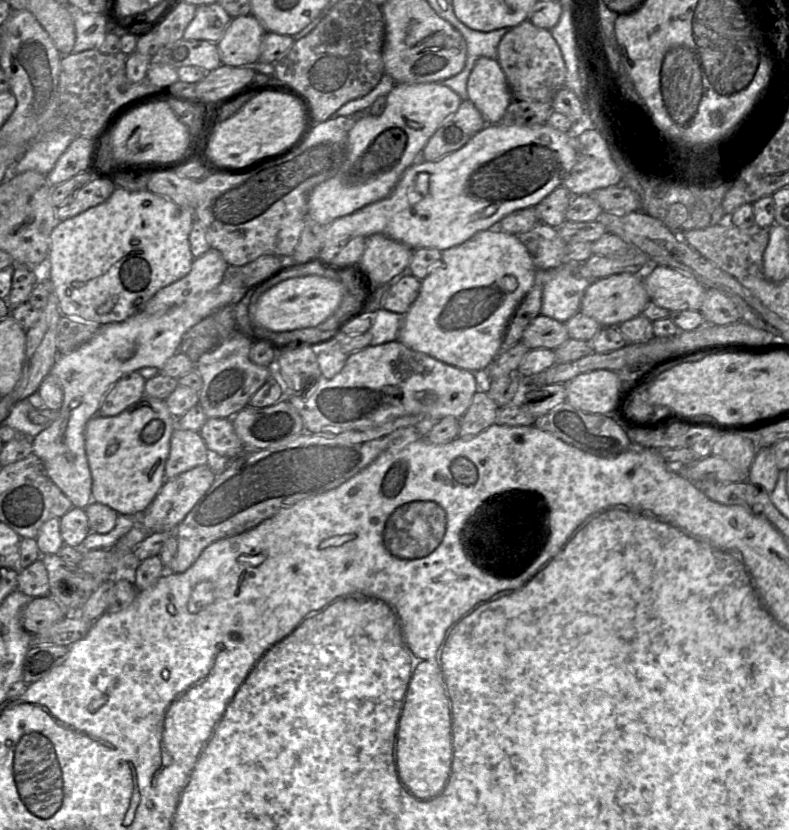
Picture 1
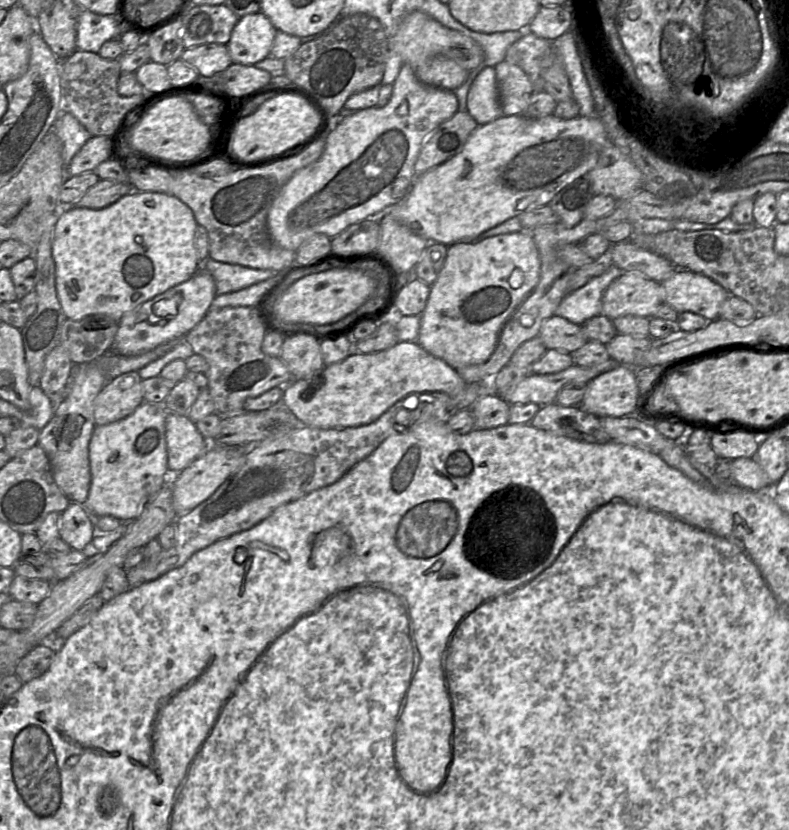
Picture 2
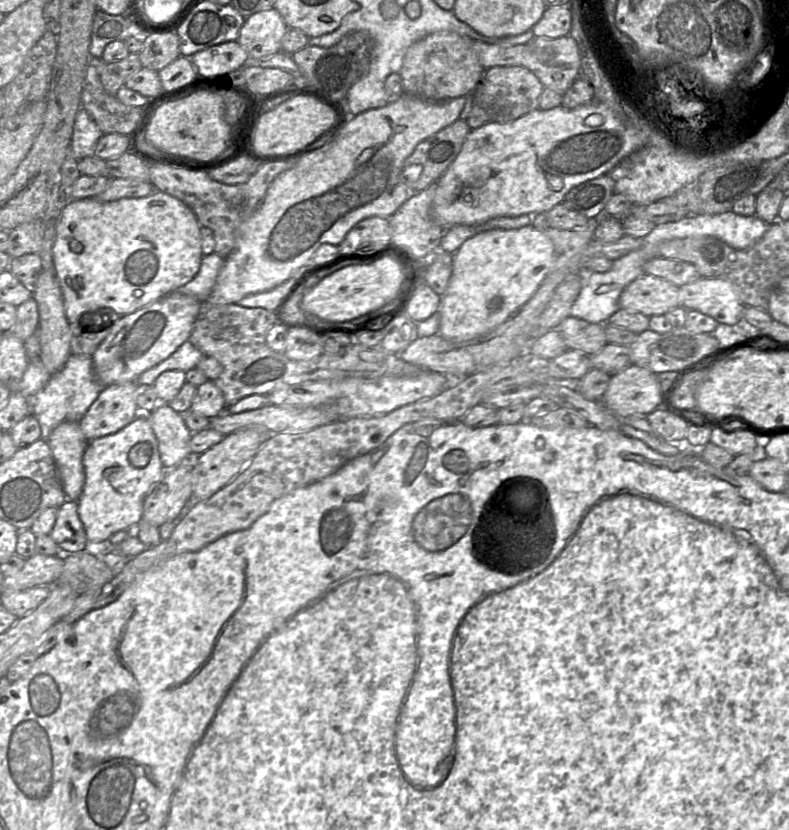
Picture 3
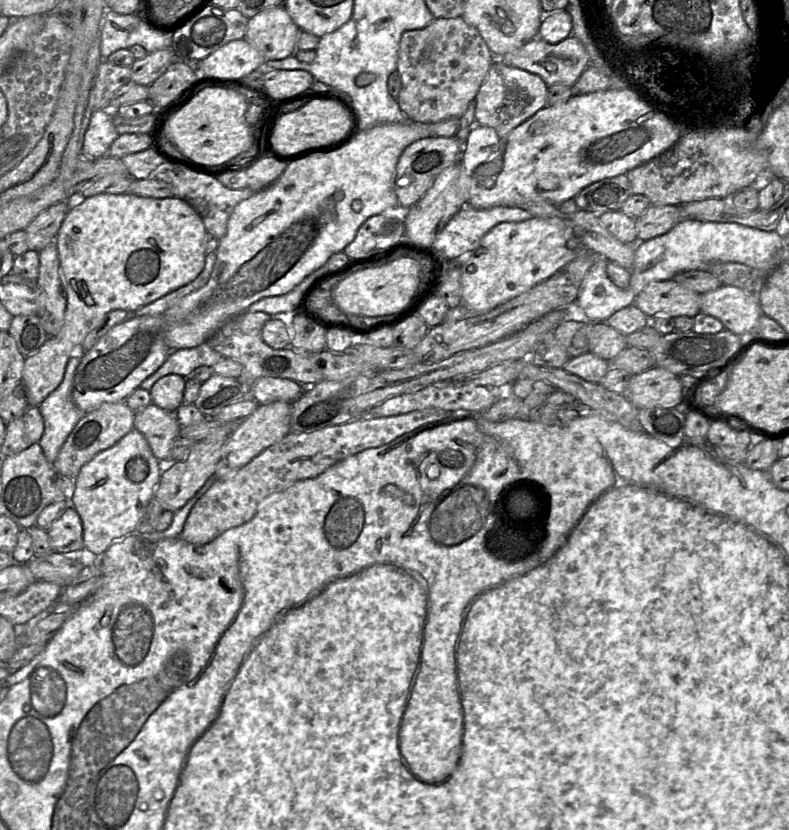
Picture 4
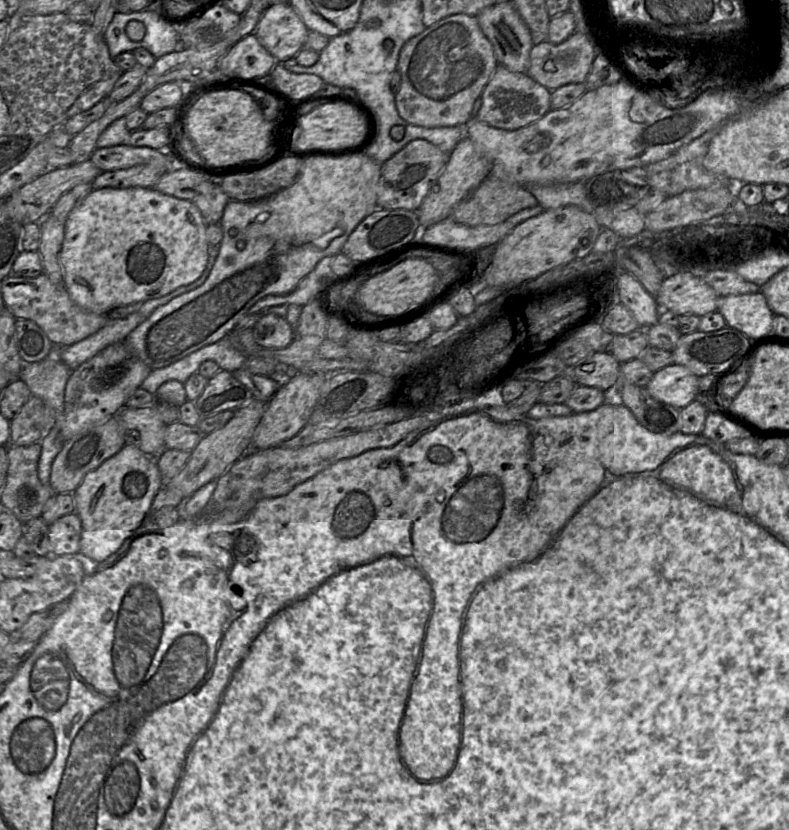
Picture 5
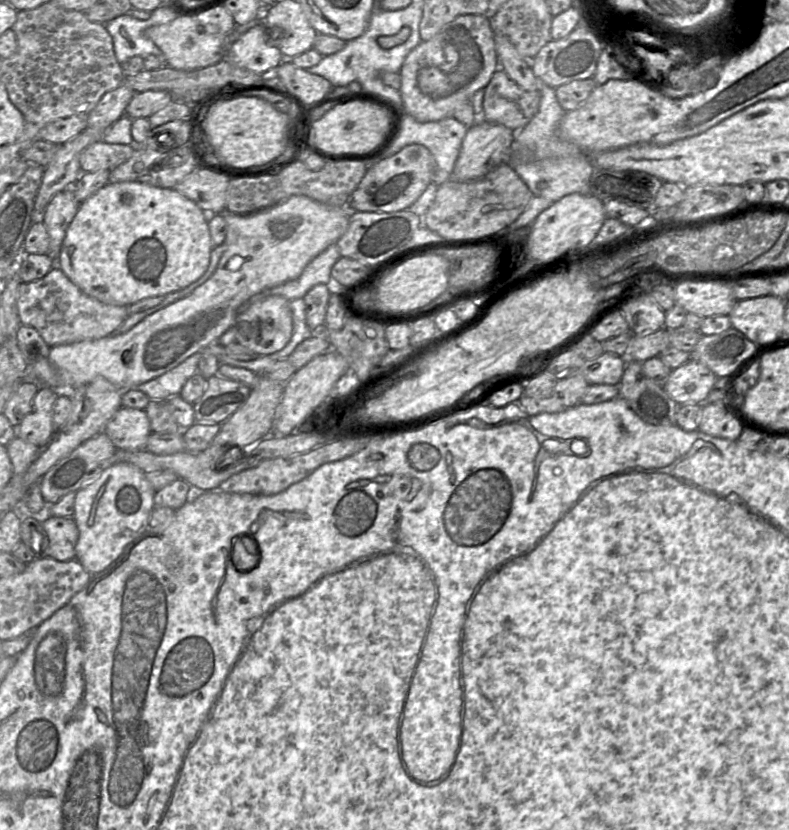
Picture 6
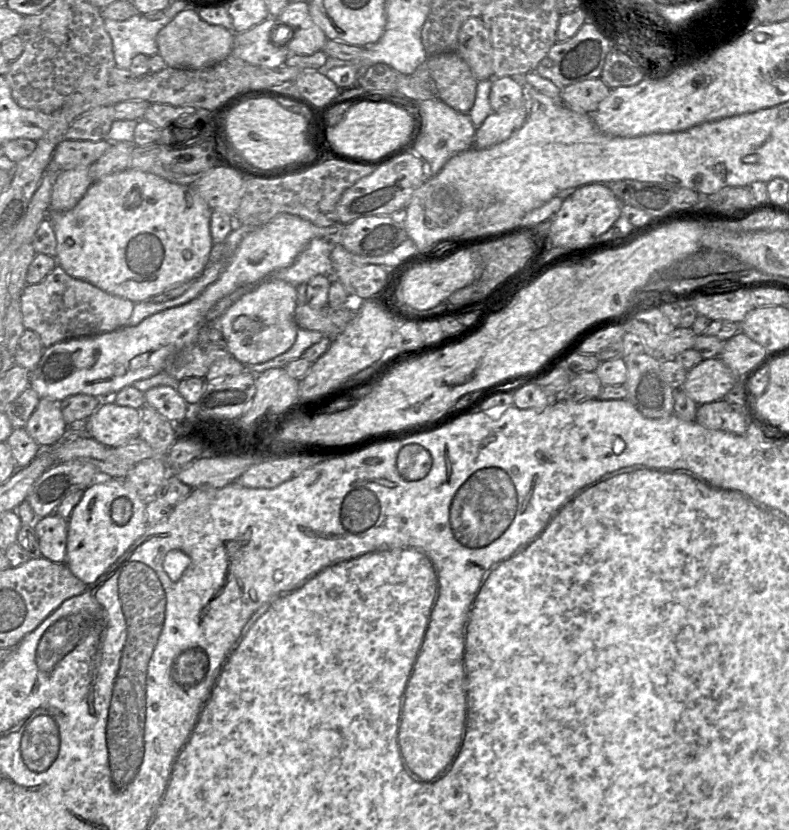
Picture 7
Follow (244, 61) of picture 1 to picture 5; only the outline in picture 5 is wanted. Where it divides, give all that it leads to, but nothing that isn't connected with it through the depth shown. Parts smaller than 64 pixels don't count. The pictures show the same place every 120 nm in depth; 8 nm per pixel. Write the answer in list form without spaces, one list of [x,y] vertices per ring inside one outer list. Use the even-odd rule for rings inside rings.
[[[290,3],[269,5],[254,34],[277,62],[286,61],[304,47],[308,28]]]

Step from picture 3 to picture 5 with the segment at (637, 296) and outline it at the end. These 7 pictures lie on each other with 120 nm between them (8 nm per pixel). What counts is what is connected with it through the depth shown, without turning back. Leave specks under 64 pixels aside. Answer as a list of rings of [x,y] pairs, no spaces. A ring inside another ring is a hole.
[[[682,270],[663,280],[656,301],[661,310],[703,317],[718,311],[720,297],[700,275]]]

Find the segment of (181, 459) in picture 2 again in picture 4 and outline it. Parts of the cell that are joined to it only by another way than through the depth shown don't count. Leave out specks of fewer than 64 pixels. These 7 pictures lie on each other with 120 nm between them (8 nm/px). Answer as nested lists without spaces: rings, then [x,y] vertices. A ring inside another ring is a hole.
[[[151,403],[135,412],[133,429],[145,437],[156,459],[164,466],[171,463],[171,448],[181,430],[174,413]]]

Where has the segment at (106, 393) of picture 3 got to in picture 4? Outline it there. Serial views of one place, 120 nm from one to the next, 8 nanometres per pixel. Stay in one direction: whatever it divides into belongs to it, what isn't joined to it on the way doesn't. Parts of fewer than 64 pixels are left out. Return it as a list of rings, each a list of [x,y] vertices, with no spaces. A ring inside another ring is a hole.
[[[124,401],[104,403],[98,408],[84,413],[53,462],[57,473],[63,478],[75,479],[82,466],[91,461],[98,453],[114,446],[133,429],[134,415],[135,412]]]

